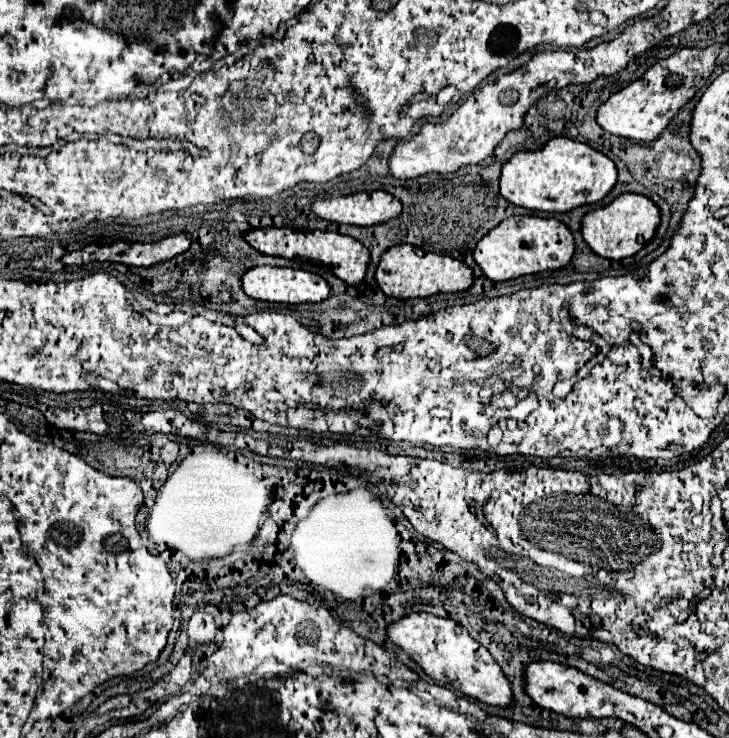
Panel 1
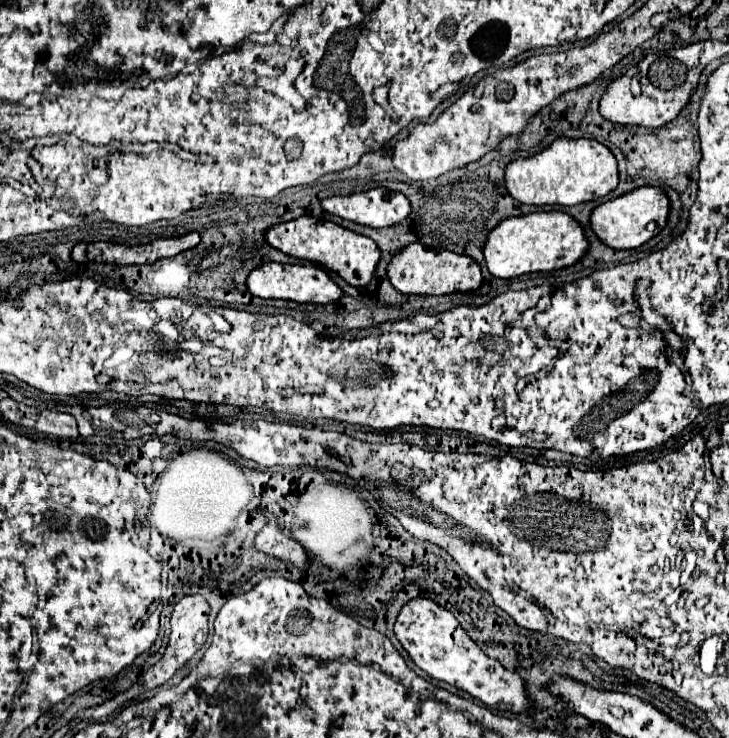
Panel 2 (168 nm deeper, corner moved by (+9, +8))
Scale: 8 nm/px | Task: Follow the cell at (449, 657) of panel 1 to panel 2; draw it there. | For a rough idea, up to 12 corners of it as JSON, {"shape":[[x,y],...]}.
{"shape":[[409,601],[395,635],[433,679],[521,713],[515,671],[487,657],[455,615]]}

